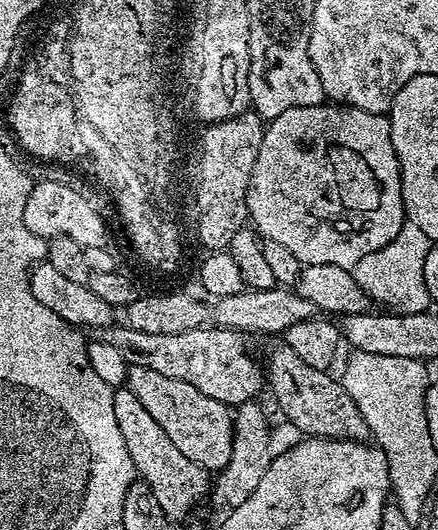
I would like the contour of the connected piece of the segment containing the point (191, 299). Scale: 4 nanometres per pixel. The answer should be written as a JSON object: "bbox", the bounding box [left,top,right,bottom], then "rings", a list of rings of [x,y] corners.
{"bbox":[124,285,317,334],"rings":[[[276,285],[269,290],[244,289],[240,294],[231,297],[201,300],[189,293],[157,293],[139,296],[124,308],[126,326],[145,333],[173,334],[195,328],[225,328],[242,333],[285,333],[290,325],[298,321],[314,318],[317,310],[311,301],[301,297],[292,288]]]}

